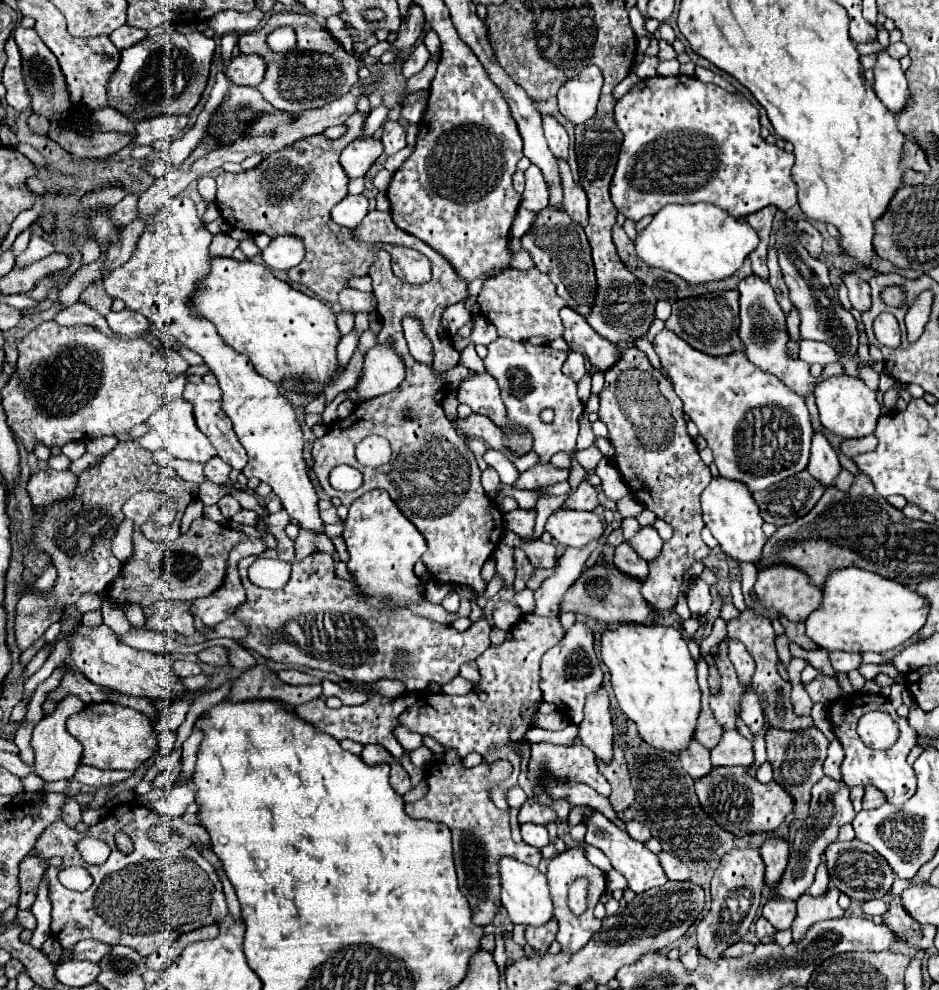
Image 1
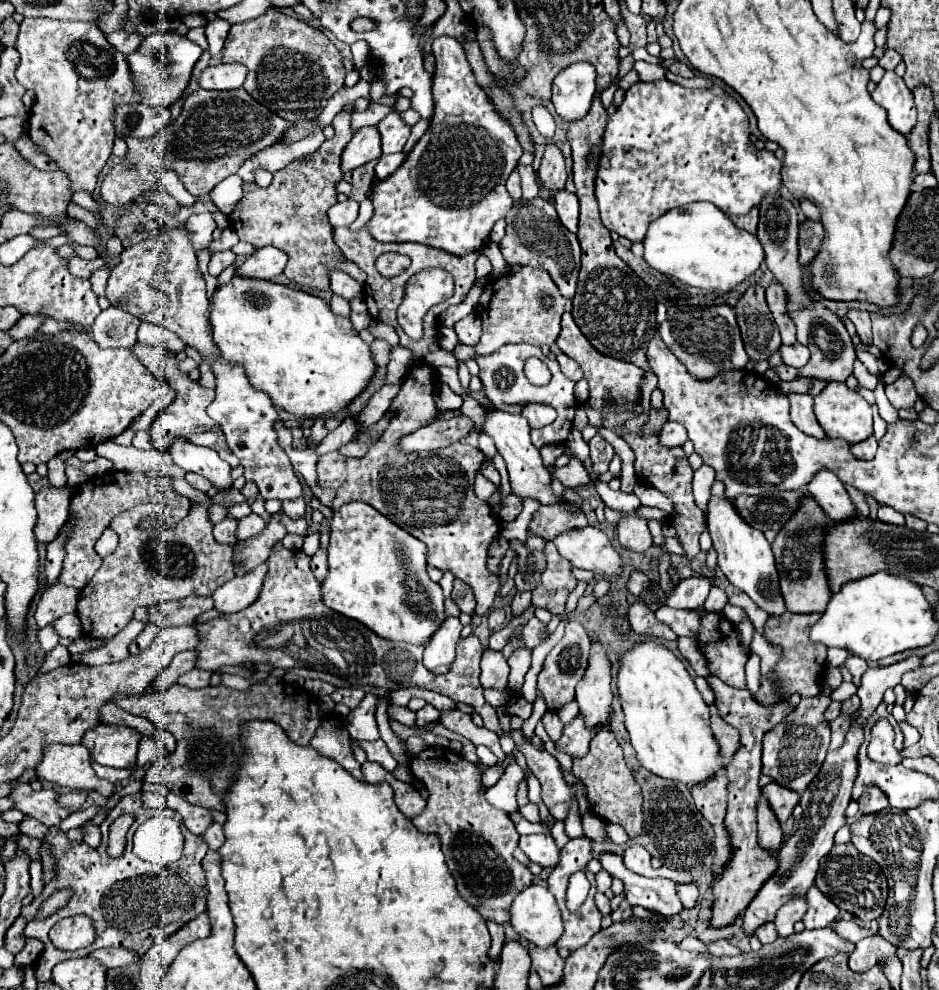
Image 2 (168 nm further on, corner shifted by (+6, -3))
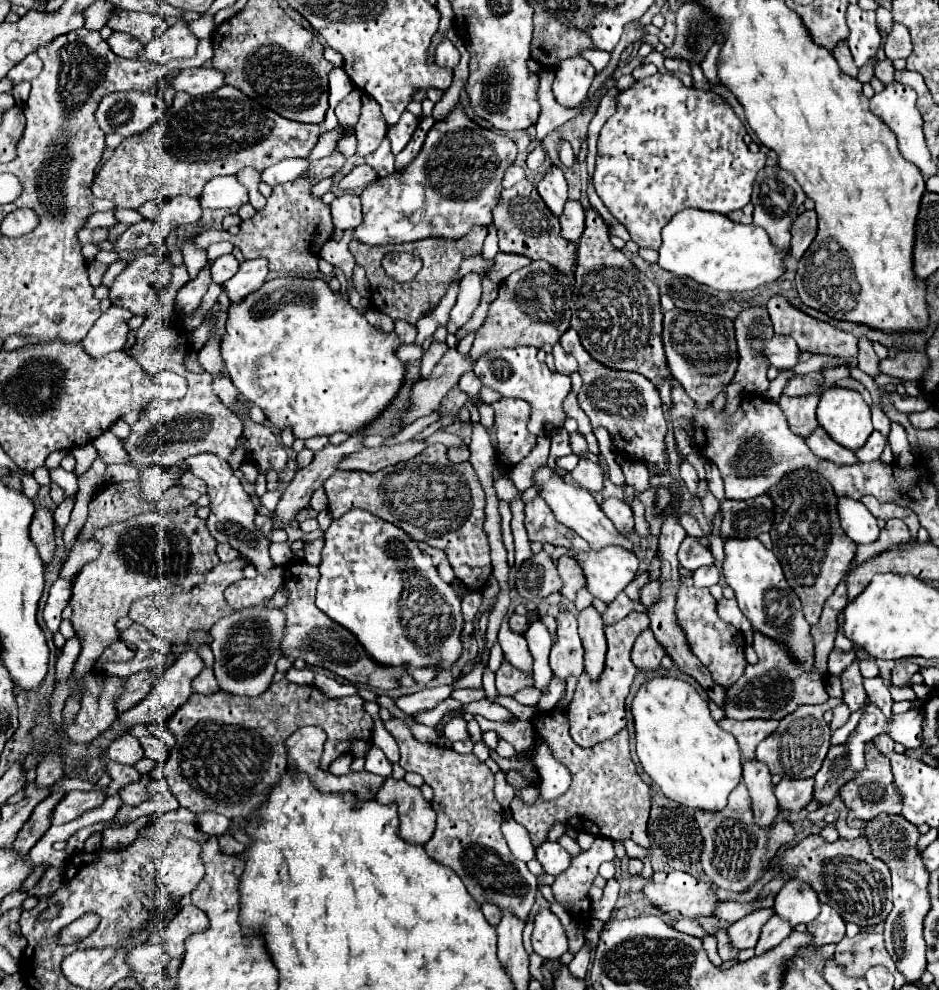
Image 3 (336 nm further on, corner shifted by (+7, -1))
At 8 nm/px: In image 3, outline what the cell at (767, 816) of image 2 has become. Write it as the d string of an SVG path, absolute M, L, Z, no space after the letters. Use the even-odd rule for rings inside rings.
M747 759L743 763L743 783L747 785L753 799L755 821L761 827L769 827L779 813L769 767L757 759Z

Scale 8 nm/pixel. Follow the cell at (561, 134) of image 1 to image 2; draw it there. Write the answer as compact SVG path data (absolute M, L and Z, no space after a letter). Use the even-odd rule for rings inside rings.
M546 143L546 151L542 155L542 165L538 169L540 183L550 191L550 197L554 191L564 189L566 183L566 169L564 169L564 157L562 151L554 143Z

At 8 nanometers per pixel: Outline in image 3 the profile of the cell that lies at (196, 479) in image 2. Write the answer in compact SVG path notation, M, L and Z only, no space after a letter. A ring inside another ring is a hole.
M185 473L185 477L181 479L181 485L187 487L187 489L197 489L199 493L205 493L205 491L207 491L205 481L201 481L199 477L195 477L193 473Z

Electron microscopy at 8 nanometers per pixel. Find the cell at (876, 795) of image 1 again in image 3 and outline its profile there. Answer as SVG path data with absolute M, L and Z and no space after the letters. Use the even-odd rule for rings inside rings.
M869 741L865 745L865 769L859 771L849 783L845 783L839 789L839 797L857 815L857 819L861 819L861 821L871 821L879 813L889 813L889 815L899 815L901 813L901 807L903 807L901 805L901 793L895 787L895 779L893 779L893 773L891 773L889 757L885 757L873 745L873 741Z

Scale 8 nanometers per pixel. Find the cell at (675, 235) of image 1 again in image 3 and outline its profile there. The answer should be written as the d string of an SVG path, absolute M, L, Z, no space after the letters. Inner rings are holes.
M685 209L669 221L663 229L663 245L659 249L659 267L665 271L671 271L679 277L691 277L701 285L709 285L717 291L751 291L761 285L769 285L773 281L779 281L779 277L787 271L785 257L789 255L789 249L777 249L767 231L763 227L755 225L741 225L731 221L725 215L709 213L701 209Z

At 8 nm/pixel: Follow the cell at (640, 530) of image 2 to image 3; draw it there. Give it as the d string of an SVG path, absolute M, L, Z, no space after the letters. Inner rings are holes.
M607 497L599 503L599 507L613 521L613 525L619 533L627 535L633 531L633 511L625 501L621 501L617 497Z

